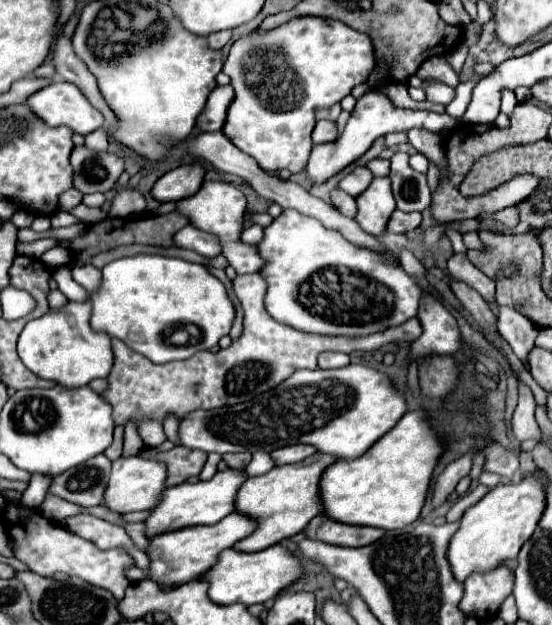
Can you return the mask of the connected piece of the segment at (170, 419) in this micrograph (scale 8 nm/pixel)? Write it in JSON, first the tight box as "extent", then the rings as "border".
{"extent":[163,414,179,444],"border":[[[167,414],[165,416],[165,420],[163,420],[163,426],[165,426],[165,434],[167,434],[167,438],[173,442],[173,444],[179,444],[177,442],[177,426],[179,426],[179,418],[175,416],[175,414]]]}

